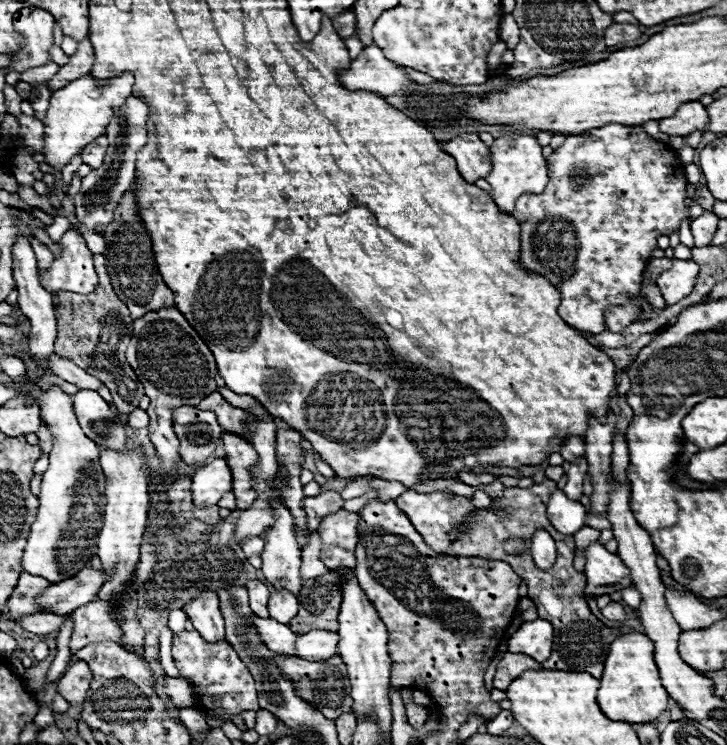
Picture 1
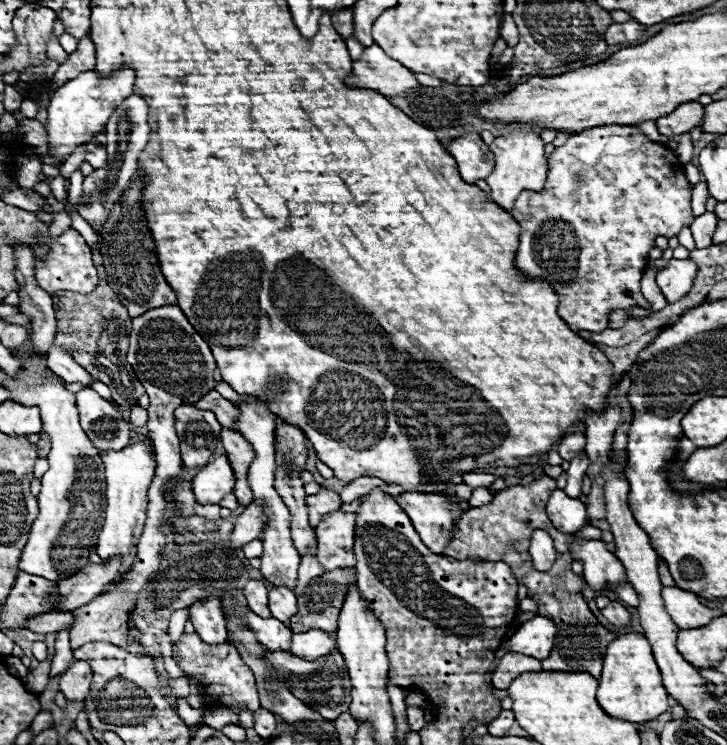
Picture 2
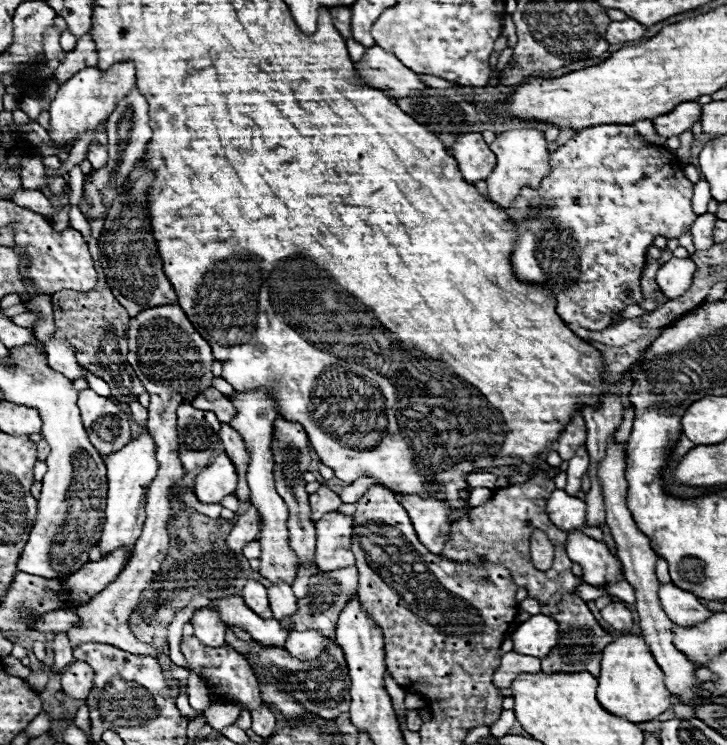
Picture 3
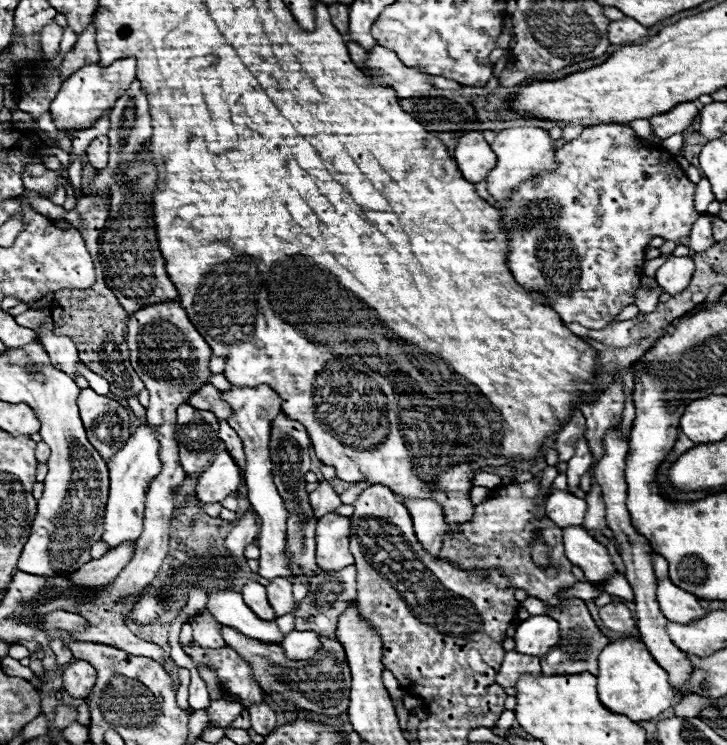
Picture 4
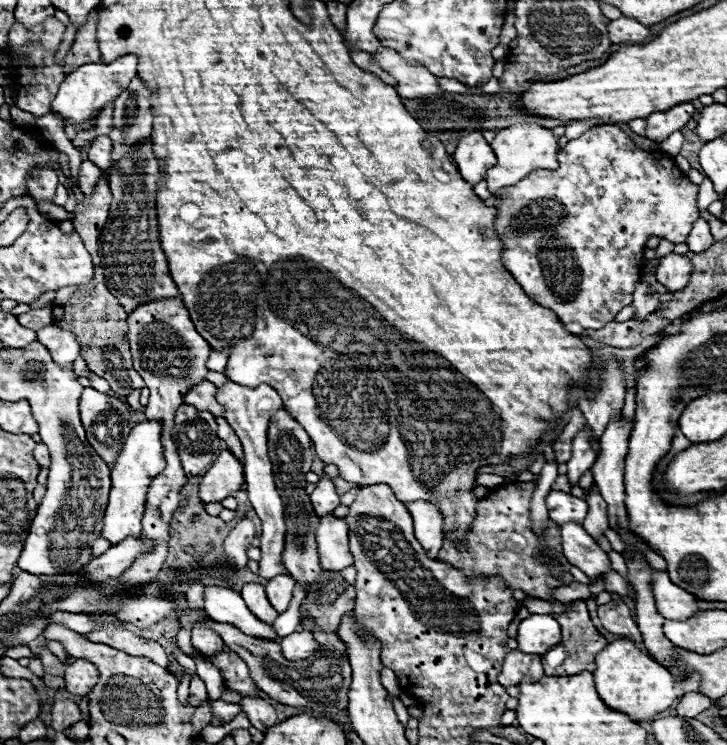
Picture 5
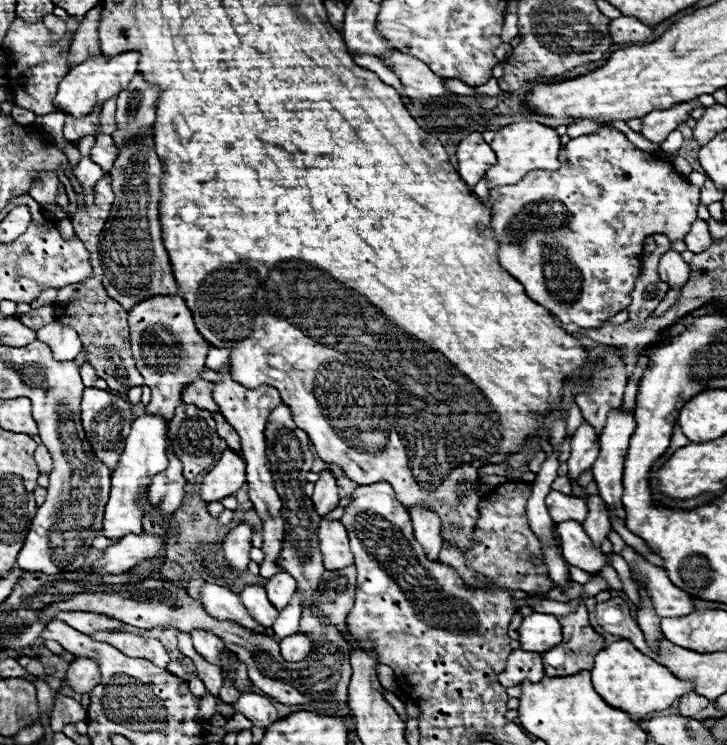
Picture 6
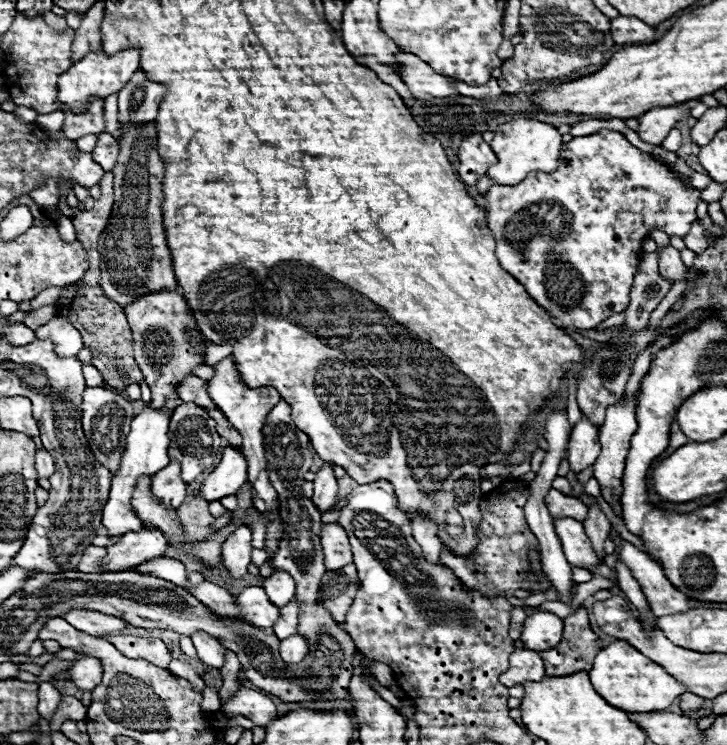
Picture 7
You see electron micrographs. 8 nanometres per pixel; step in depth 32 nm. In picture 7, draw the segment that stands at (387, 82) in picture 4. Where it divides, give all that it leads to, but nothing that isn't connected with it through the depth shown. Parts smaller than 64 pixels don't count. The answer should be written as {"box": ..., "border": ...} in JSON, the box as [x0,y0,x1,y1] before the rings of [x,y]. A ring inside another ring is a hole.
{"box":[394,54,460,100],"border":[[[396,54],[394,62],[400,70],[402,82],[408,86],[410,94],[418,100],[430,100],[430,98],[456,98],[460,96],[454,86],[452,78],[436,74],[426,62],[412,54]]]}

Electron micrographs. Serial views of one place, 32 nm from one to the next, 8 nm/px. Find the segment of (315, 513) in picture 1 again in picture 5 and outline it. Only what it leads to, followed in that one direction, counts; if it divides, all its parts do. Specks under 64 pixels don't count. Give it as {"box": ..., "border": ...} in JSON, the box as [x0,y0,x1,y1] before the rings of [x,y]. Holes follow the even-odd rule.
{"box":[310,476,340,516],"border":[[[326,476],[320,478],[320,482],[316,484],[316,490],[310,494],[310,500],[312,500],[312,506],[318,516],[332,514],[332,510],[336,506],[340,506],[340,496],[336,494],[332,480]]]}

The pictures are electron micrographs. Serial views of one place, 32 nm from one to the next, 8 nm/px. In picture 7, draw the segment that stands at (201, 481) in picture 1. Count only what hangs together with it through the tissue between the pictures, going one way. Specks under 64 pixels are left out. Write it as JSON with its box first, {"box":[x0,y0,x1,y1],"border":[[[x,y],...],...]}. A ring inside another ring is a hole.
{"box":[202,446,248,502],"border":[[[228,446],[224,450],[218,466],[206,476],[206,480],[202,484],[202,496],[208,502],[214,502],[224,496],[236,494],[242,488],[242,484],[246,482],[246,468],[248,468],[248,462],[246,462],[242,450]]]}

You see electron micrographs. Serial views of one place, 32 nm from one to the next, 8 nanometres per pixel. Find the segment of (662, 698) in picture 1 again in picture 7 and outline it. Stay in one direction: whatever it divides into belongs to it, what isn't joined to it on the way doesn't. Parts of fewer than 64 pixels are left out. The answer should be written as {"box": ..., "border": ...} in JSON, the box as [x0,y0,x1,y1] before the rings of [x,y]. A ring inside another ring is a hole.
{"box":[590,640,686,714],"border":[[[616,640],[596,654],[594,668],[590,670],[590,680],[596,692],[608,704],[634,714],[644,714],[648,710],[666,710],[678,696],[686,692],[686,686],[682,682],[676,682],[676,678],[672,678],[660,664],[646,658],[624,640]]]}

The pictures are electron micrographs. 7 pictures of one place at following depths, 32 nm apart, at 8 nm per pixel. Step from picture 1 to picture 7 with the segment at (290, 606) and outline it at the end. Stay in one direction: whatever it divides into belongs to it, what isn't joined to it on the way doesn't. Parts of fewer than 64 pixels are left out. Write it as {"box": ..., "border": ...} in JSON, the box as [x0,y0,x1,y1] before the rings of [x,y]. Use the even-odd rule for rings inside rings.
{"box":[264,572,296,608],"border":[[[274,572],[270,578],[266,578],[264,590],[266,590],[270,602],[276,604],[278,608],[282,608],[296,594],[296,584],[294,584],[294,580],[286,572]]]}

